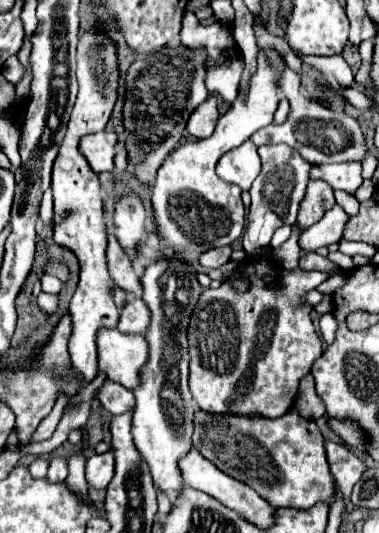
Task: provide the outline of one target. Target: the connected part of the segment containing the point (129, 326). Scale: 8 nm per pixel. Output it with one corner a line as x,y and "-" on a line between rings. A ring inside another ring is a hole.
135,297
127,299
127,305
121,311
121,319
119,319
119,327
121,333
125,335
143,335
149,329
149,307

